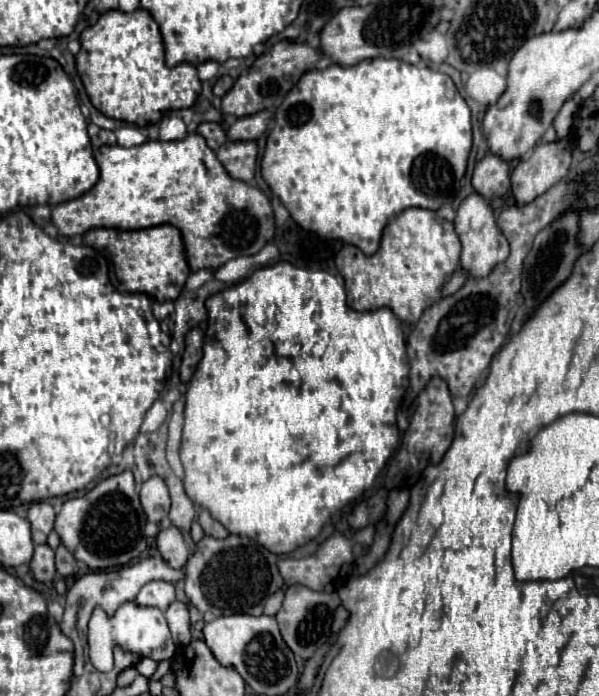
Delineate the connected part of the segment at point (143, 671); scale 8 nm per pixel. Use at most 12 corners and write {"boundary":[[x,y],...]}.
{"boundary":[[152,657],[136,665],[140,675],[152,677],[158,669],[158,661]]}

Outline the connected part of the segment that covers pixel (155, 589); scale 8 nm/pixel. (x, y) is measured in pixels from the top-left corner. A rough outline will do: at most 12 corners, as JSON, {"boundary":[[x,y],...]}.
{"boundary":[[150,581],[136,603],[166,611],[176,599],[172,583]]}

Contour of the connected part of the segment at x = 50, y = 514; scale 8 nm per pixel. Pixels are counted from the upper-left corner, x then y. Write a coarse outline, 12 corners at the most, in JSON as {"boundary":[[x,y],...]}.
{"boundary":[[34,503],[28,511],[34,543],[46,543],[56,511],[50,503]]}

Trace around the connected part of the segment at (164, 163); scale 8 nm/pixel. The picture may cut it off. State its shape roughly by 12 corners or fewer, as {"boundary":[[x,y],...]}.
{"boundary":[[204,139],[102,145],[64,237],[182,231],[192,271],[274,237],[270,199]]}

